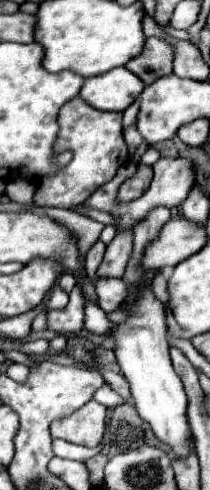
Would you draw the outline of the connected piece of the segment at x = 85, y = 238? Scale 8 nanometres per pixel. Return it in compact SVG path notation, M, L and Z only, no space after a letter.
M54 207L52 209L34 209L34 213L48 215L55 221L64 223L66 227L70 227L80 239L80 259L84 259L84 253L88 251L88 247L92 247L98 241L100 231L104 229L98 221L92 221L92 219L78 215L74 211L68 211L68 209L58 209L58 207L56 209Z

